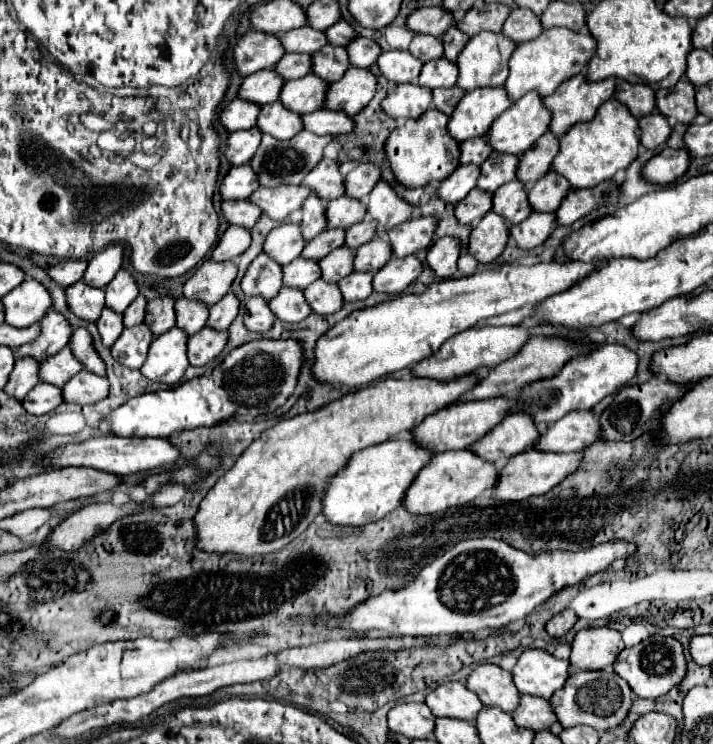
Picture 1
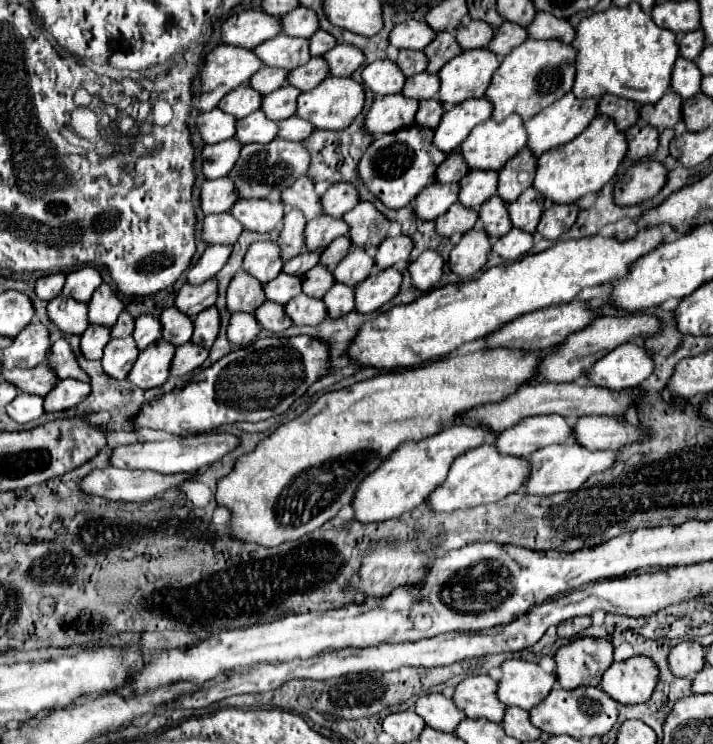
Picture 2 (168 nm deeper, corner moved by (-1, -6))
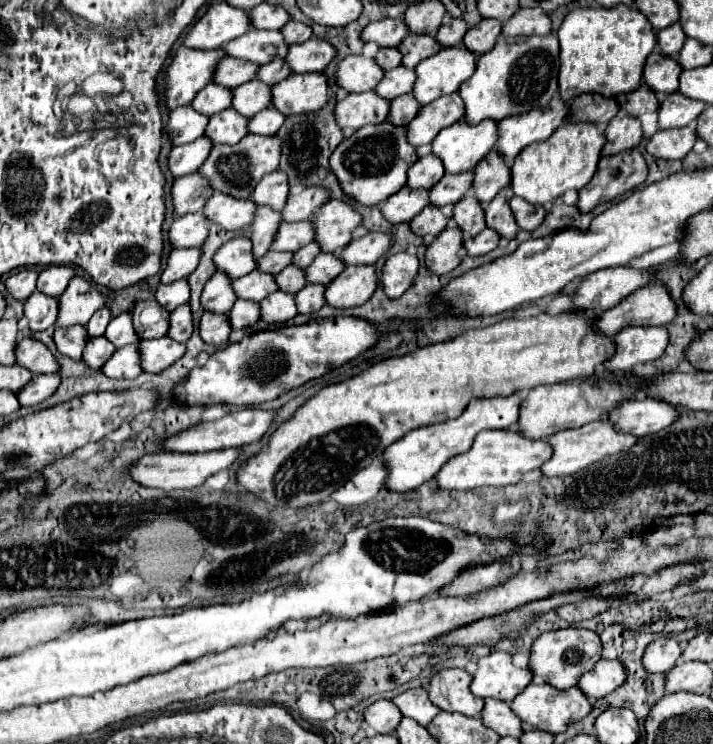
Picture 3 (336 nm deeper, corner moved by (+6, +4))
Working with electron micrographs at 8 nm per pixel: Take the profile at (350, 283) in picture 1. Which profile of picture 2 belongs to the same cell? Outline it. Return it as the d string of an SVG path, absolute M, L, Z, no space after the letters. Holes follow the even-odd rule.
M334 284L322 298L326 312L328 312L328 320L336 320L348 312L354 310L354 302L352 302L352 288L348 286L338 286Z

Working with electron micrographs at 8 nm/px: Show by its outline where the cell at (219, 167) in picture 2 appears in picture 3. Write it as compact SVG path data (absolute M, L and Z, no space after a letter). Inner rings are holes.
M201 136L195 142L175 146L169 154L169 170L173 172L175 178L197 172L205 162L205 156L209 156L211 148L213 142L209 140L209 136Z

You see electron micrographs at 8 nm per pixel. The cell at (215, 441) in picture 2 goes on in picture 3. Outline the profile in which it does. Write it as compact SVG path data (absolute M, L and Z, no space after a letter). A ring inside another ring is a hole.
M241 410L235 414L227 414L219 420L213 422L203 422L197 426L187 428L185 432L177 432L173 436L169 436L169 440L165 440L165 448L161 450L171 450L171 452L211 452L213 448L237 448L249 442L259 440L269 424L271 424L273 412L263 412L263 410Z

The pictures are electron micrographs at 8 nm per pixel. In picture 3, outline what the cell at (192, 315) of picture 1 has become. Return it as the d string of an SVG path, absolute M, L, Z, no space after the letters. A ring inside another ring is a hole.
M155 300L139 302L133 308L133 324L141 340L161 338L169 330L169 310L161 308Z

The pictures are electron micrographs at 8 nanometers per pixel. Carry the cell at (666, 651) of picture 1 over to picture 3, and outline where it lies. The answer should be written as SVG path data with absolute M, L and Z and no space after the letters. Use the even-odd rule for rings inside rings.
M601 658L593 670L581 676L577 686L587 694L589 700L599 700L621 684L625 684L625 666L621 664L621 660Z

